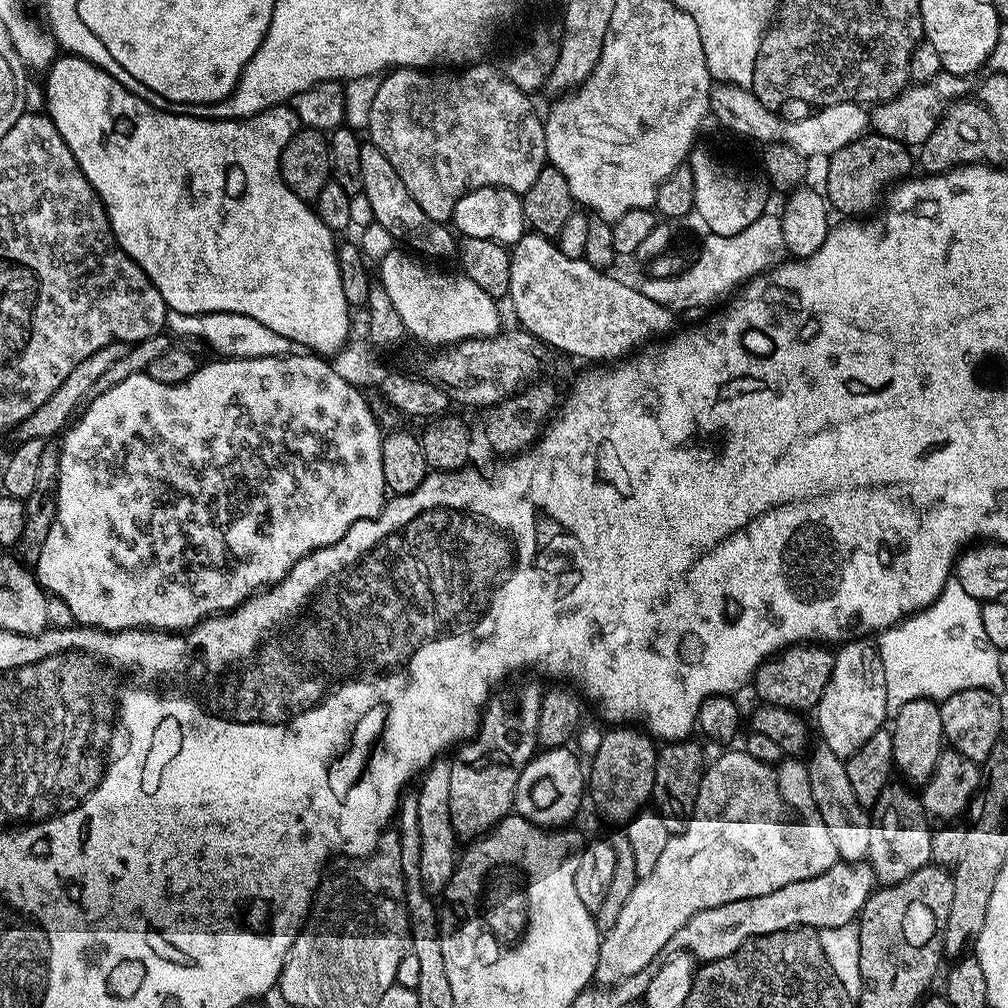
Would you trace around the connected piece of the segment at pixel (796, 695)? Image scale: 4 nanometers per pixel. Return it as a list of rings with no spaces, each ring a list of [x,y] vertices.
[[[793,646],[767,659],[756,669],[757,701],[778,708],[789,708],[799,714],[815,709],[817,702],[826,690],[826,682],[830,682],[830,674],[834,670],[835,655],[827,652],[824,646]]]

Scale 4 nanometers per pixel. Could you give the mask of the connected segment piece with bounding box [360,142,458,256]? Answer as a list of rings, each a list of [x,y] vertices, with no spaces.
[[[364,142],[360,145],[360,157],[362,158],[362,182],[364,183],[362,195],[370,198],[373,221],[381,224],[390,233],[393,241],[400,243],[401,240],[402,243],[409,244],[409,246],[404,245],[409,249],[417,248],[417,250],[412,249],[417,253],[425,252],[428,256],[448,256],[452,252],[453,255],[458,248],[458,240],[453,229],[447,223],[427,216],[422,206],[414,202],[410,190],[402,186],[402,178],[398,178],[394,166],[386,162],[386,154],[382,154],[382,150],[375,148],[371,142]]]

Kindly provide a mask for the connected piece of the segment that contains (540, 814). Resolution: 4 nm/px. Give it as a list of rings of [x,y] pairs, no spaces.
[[[569,747],[543,749],[528,761],[515,784],[513,807],[531,824],[539,824],[549,830],[559,829],[567,820],[576,816],[580,808],[580,795],[586,792],[586,776],[580,772],[580,764],[568,750]]]

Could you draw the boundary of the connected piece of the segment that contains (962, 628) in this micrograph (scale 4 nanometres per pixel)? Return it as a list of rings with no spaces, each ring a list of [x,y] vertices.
[[[952,578],[933,604],[899,625],[904,652],[884,650],[880,653],[882,670],[886,670],[889,709],[901,708],[906,702],[915,700],[940,702],[958,690],[1002,689],[1000,658],[995,651],[988,649],[980,605],[981,601],[970,598],[970,594],[962,590],[959,580]]]

